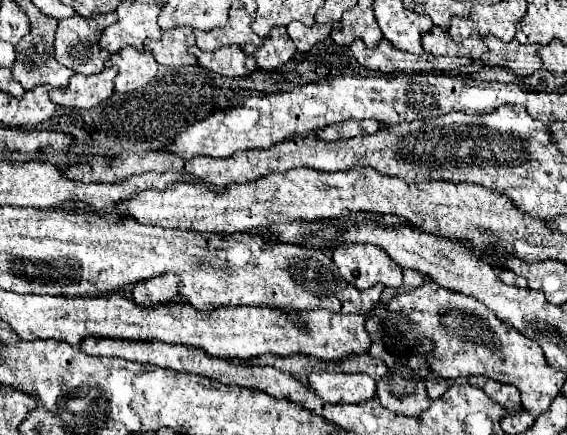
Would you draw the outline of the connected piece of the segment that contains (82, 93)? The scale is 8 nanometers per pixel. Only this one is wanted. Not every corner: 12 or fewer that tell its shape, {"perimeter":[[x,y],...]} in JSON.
{"perimeter":[[116,66],[92,77],[74,75],[50,99],[92,109],[114,93]]}

